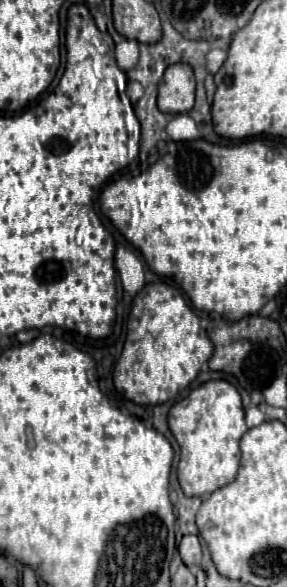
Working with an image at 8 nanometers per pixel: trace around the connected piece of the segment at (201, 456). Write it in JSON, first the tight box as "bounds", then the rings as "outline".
{"bounds":[167,379,247,497],"outline":[[[217,379],[193,389],[185,399],[171,407],[167,423],[181,449],[177,477],[181,491],[187,497],[213,493],[235,479],[241,459],[239,439],[247,431],[247,425],[241,395],[231,383]]]}

